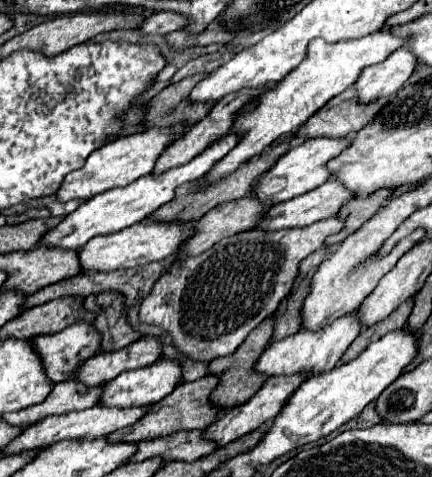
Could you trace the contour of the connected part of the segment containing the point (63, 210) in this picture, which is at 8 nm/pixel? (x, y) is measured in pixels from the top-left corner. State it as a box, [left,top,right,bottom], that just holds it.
[31,196,81,216]

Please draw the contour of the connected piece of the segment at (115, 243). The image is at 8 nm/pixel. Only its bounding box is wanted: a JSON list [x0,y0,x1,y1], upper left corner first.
[79,222,193,272]

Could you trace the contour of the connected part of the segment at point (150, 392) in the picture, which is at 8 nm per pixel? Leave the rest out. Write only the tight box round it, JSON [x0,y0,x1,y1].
[97,360,181,410]

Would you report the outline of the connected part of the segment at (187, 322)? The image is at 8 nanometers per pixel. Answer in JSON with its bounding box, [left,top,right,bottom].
[139,218,343,362]

